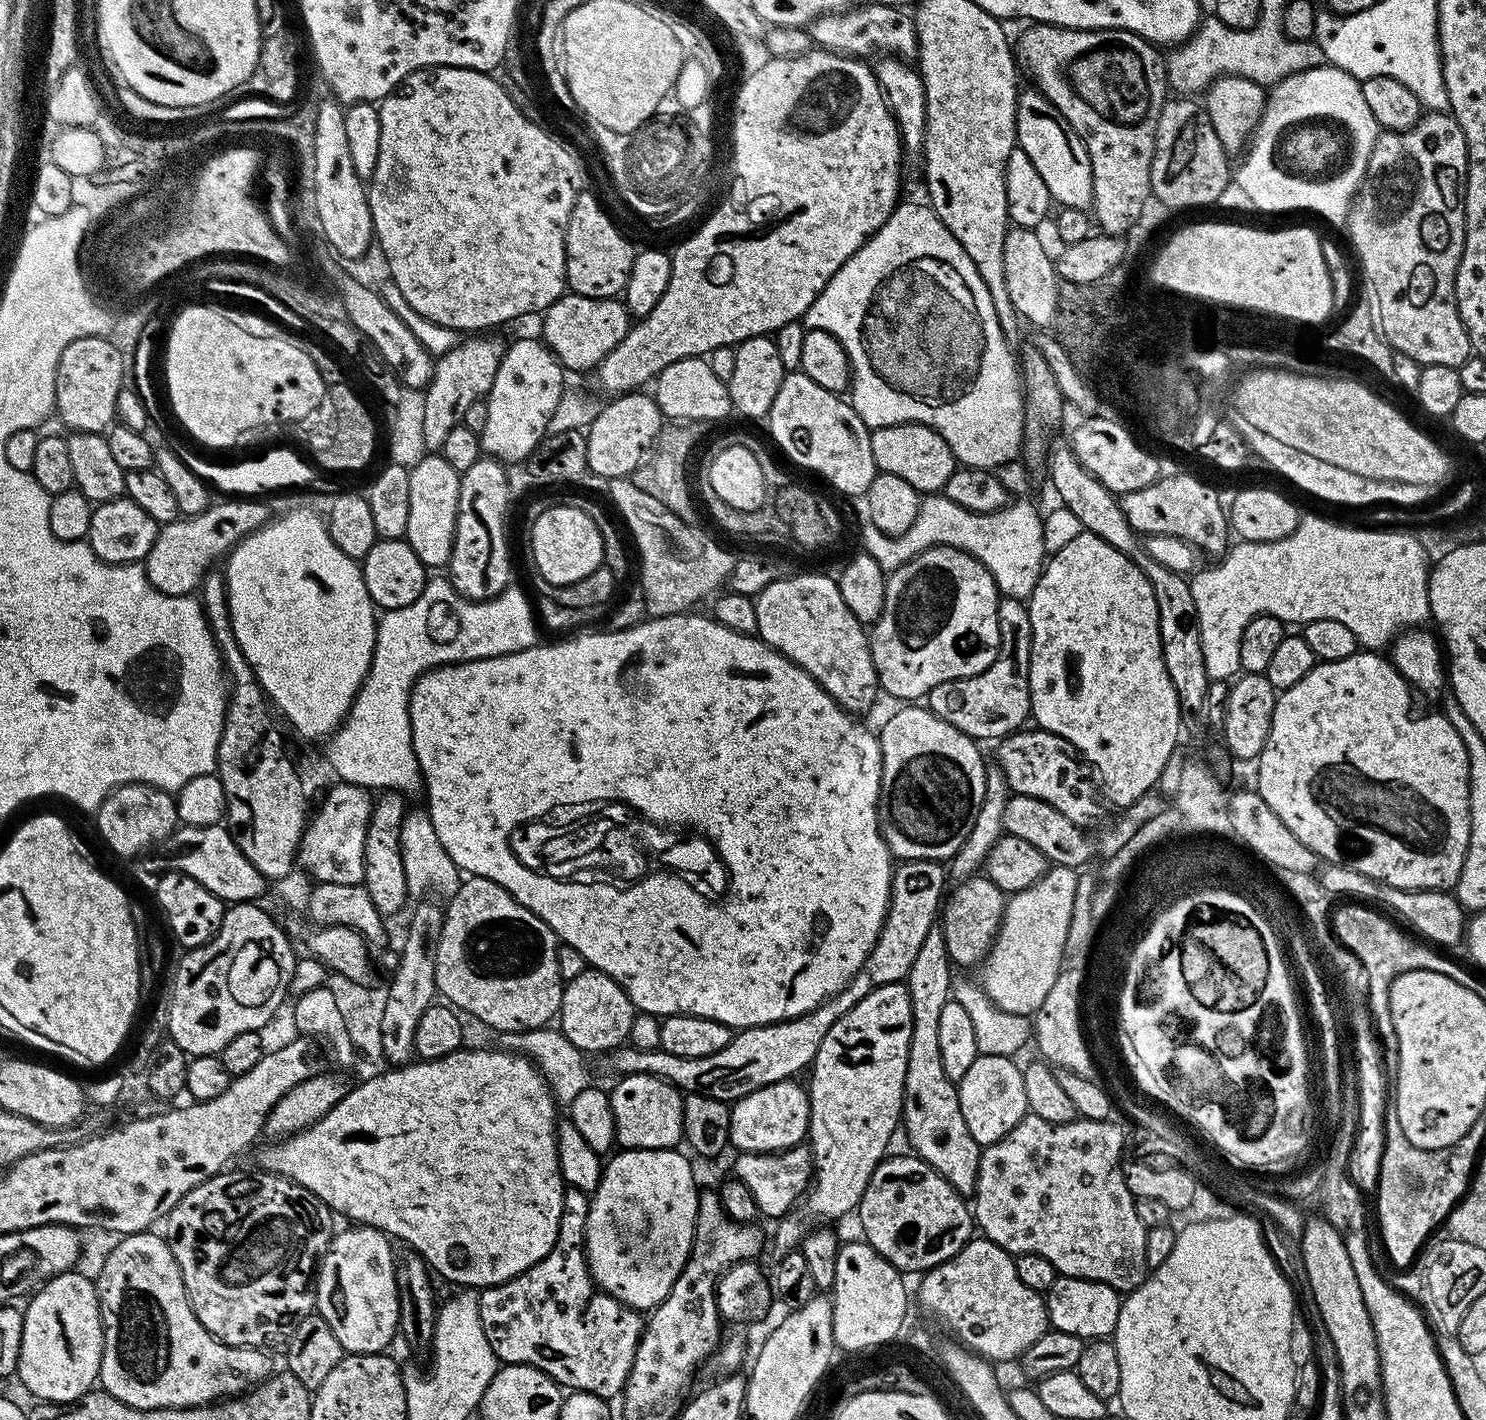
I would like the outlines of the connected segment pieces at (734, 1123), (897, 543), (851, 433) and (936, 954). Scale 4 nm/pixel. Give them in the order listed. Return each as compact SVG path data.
M799 1079L774 1082L746 1094L731 1105L730 1144L737 1153L742 1152L784 1152L805 1143L810 1118L808 1090Z
M932 494L921 503L916 524L908 535L885 536L882 530L878 530L878 526L874 526L871 522L864 522L860 528L860 540L864 543L861 544L863 551L870 553L886 574L892 573L895 568L902 567L907 560L913 560L919 552L926 548L939 544L949 548L960 548L964 552L969 552L978 562L982 562L982 566L986 566L986 570L990 570L1001 597L1013 596L1019 600L1031 596L1040 577L1040 571L1046 563L1041 513L1036 513L1028 504L1016 504L1016 502L1009 503L1008 507L1003 508L1001 512L991 512L983 516L977 512L962 510L962 506L954 506L945 502L939 495Z
M801 370L787 373L778 386L777 397L766 417L776 444L796 464L817 472L848 498L865 495L878 475L874 453L870 451L871 431L858 418L843 395L818 386Z
M934 926L918 949L906 981L914 1010L914 1030L910 1034L910 1058L906 1062L902 1132L912 1143L911 1151L938 1170L938 1174L942 1174L942 1178L946 1178L961 1196L968 1198L976 1191L982 1146L974 1142L970 1130L966 1130L962 1106L958 1106L958 1084L946 1074L942 1042L938 1042L942 1010L954 987L952 971L954 965L946 948L946 938L943 931Z

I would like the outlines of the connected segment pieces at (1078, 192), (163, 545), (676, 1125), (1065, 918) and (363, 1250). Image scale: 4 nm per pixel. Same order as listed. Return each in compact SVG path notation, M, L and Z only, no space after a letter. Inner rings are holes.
M1035 90L1019 93L1016 101L1016 142L1029 156L1030 162L1034 162L1042 182L1046 182L1046 190L1050 190L1053 201L1060 208L1091 209L1094 182L1090 154L1074 126L1066 122L1050 98Z
M228 498L225 504L213 503L202 514L186 516L169 524L163 525L156 536L154 546L150 546L150 554L142 561L148 580L162 594L186 596L199 589L204 575L213 567L215 560L223 561L228 553L240 543L244 537L268 523L270 513L264 504L255 504L252 498Z
M650 1074L621 1076L610 1088L616 1143L621 1149L676 1148L684 1134L684 1096L680 1089Z
M1053 865L1034 886L1013 893L1007 899L1000 933L992 944L989 956L980 966L982 972L981 979L979 978L981 988L1000 1009L1031 1017L1046 1000L1046 995L1057 981L1066 958L1066 944L1072 934L1070 926L1078 892L1078 876L1079 873L1075 869Z
M348 1226L345 1232L337 1231L333 1235L318 1265L314 1276L315 1311L322 1318L326 1318L326 1322L330 1322L330 1330L334 1330L338 1342L342 1342L345 1353L357 1356L383 1353L387 1349L384 1347L398 1336L400 1295L396 1285L396 1261L392 1244L390 1237L376 1228Z

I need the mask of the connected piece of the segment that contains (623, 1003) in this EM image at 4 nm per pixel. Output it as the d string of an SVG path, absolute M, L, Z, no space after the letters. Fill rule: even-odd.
M589 970L565 983L558 1013L558 1028L580 1052L608 1054L627 1041L630 1022L634 1022L637 1011L626 990L613 976L607 976L599 970Z

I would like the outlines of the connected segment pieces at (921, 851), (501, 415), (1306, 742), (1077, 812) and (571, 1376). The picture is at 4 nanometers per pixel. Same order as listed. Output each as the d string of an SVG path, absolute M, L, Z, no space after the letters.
M900 706L900 709L878 728L880 738L880 749L882 750L882 782L880 783L880 832L884 836L884 841L888 844L888 849L892 851L893 857L897 861L906 860L939 860L941 862L951 861L952 856L966 842L966 834L974 826L974 818L978 818L978 810L982 810L982 798L986 794L986 774L988 768L984 760L980 757L981 745L972 737L962 734L950 722L942 722L926 706Z
M543 339L516 340L509 343L500 360L498 374L494 374L494 382L486 397L490 414L486 417L486 430L479 432L480 447L491 459L507 462L509 465L527 461L532 451L540 445L548 432L550 414L554 414L554 406L558 406L558 398L566 390L564 384L565 369L560 367L558 358L544 345Z
M1358 650L1350 658L1342 658L1342 662L1320 662L1314 670L1310 670L1310 674L1306 674L1306 678L1302 678L1302 682L1298 682L1298 686L1290 686L1290 690L1279 693L1276 697L1276 705L1274 706L1274 718L1272 719L1272 729L1266 738L1266 746L1260 751L1256 768L1256 784L1260 796L1266 802L1266 806L1270 806L1270 810L1274 810L1274 814L1278 814L1281 822L1288 827L1290 834L1294 834L1294 838L1298 838L1298 842L1302 842L1317 858L1329 864L1341 864L1350 870L1358 870L1358 874L1366 874L1370 878L1374 878L1380 884L1389 884L1395 888L1405 888L1408 892L1435 892L1437 890L1448 890L1455 885L1456 880L1460 877L1460 871L1464 865L1464 859L1468 853L1468 843L1470 842L1470 766L1468 765L1468 755L1466 754L1466 746L1462 742L1462 738L1458 738L1458 730L1454 730L1454 726L1450 726L1450 722L1444 716L1443 711L1436 712L1419 712L1412 705L1413 689L1410 687L1404 675L1394 667L1391 659L1382 657L1372 650Z
M1028 731L1013 732L1011 736L1003 737L995 745L995 748L997 747L995 763L1002 770L1009 789L1017 796L1038 798L1042 802L1054 806L1054 810L1058 810L1058 814L1070 818L1070 822L1075 824L1088 826L1091 820L1098 819L1102 796L1093 777L1091 775L1088 777L1084 773L1085 765L1075 746L1066 742L1066 738L1053 732Z
M577 1188L565 1191L562 1222L558 1226L558 1238L550 1254L546 1254L542 1262L534 1262L530 1270L506 1282L479 1289L478 1314L482 1318L482 1330L486 1330L486 1342L490 1342L501 1365L534 1366L550 1374L550 1378L554 1378L565 1389L573 1388L576 1392L611 1401L612 1396L619 1397L623 1393L626 1378L630 1378L630 1368L634 1366L634 1354L638 1350L646 1320L637 1309L618 1302L592 1280L584 1238L589 1199L589 1193Z

